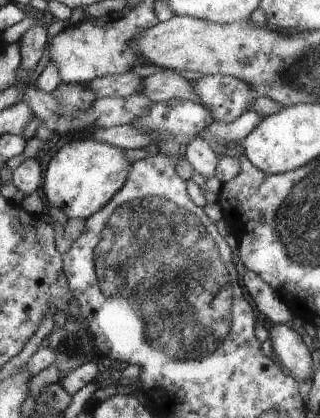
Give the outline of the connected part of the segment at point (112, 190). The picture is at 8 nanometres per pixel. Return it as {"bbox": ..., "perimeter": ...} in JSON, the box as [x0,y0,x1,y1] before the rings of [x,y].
{"bbox":[43,138,133,218],"perimeter":[[[93,138],[73,140],[62,146],[49,160],[43,174],[44,199],[59,208],[67,218],[89,218],[101,210],[123,188],[129,166],[133,164],[125,155],[125,148],[109,146]]]}

